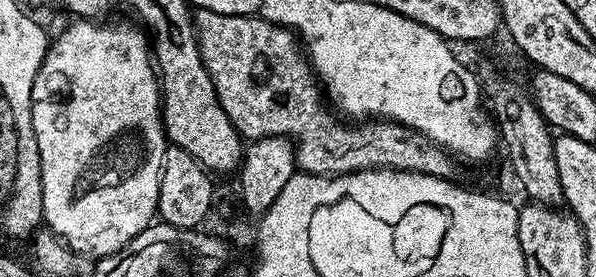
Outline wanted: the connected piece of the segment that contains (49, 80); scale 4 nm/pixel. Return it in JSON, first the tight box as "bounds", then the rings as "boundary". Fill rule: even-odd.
{"bounds":[32,18,168,258],"boundary":[[[81,18],[73,21],[75,24],[70,24],[58,36],[58,41],[51,43],[47,47],[43,58],[40,70],[34,75],[34,85],[32,86],[32,130],[36,134],[36,142],[38,143],[38,153],[40,154],[40,166],[42,167],[42,219],[45,227],[53,232],[63,244],[69,246],[74,252],[79,252],[81,256],[87,258],[101,258],[103,256],[111,256],[116,254],[128,242],[132,242],[132,238],[136,238],[136,234],[140,234],[145,228],[150,227],[155,219],[158,211],[158,195],[160,194],[160,182],[162,181],[162,166],[168,159],[168,141],[166,139],[166,129],[162,126],[162,94],[160,91],[160,81],[156,71],[155,61],[152,59],[152,44],[148,39],[147,33],[141,27],[133,28],[130,24],[110,24],[111,22],[95,22],[93,20],[84,20]]]}

